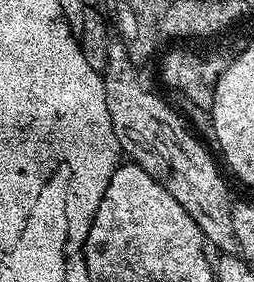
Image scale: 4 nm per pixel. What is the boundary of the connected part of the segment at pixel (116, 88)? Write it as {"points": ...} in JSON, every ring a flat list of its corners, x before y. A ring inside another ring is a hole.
{"points":[[112,40,109,44,109,64,101,72,105,88,105,104,109,108,109,120,113,120,113,132,119,141,119,149,127,154,134,165,139,166,153,180,162,182,163,187,193,216,201,228,204,239,216,251,224,254,236,253,233,236,233,198,227,195,223,183,224,171,220,163,211,159,211,154,183,127,175,110,163,98,143,87,136,63,129,60,122,41],[219,166,220,170,219,171],[215,245,215,246,214,246]]}

